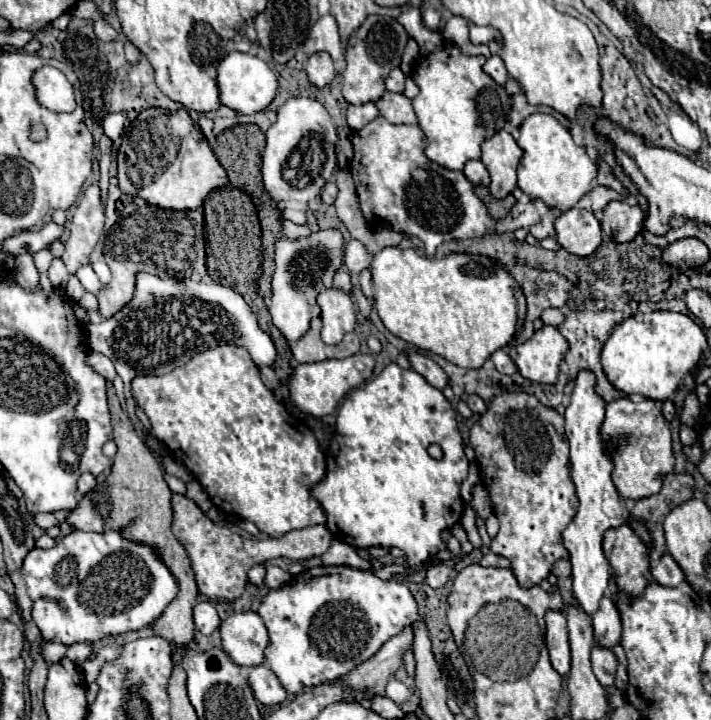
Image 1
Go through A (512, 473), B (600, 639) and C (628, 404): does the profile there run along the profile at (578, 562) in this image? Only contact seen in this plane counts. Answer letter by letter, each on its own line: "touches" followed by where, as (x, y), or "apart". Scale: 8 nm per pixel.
A: touches (573, 485)
B: touches (599, 604)
C: touches (608, 455)

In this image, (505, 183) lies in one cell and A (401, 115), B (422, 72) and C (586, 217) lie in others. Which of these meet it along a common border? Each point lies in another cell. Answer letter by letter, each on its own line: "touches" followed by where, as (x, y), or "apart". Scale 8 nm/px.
A: apart
B: touches (486, 139)
C: apart

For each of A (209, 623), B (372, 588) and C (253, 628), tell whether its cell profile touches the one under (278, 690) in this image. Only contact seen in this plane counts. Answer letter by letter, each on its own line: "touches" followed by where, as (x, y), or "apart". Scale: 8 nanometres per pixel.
A: apart
B: touches (277, 678)
C: touches (255, 665)

